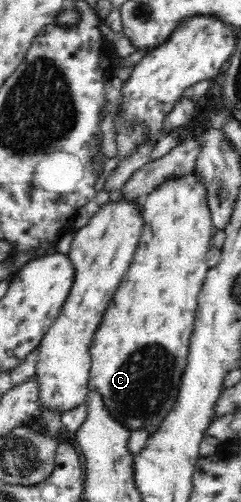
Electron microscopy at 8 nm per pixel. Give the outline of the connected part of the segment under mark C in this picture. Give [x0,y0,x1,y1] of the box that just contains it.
[89,166,216,433]

